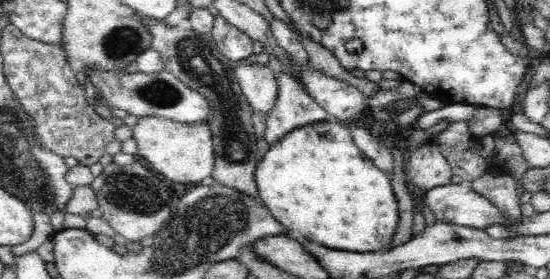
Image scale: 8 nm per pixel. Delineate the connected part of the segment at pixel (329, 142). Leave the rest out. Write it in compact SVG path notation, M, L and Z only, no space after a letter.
M337 120L328 124L327 134L319 135L319 122L313 122L269 146L255 170L258 196L271 216L288 230L303 235L308 242L349 253L387 252L393 246L393 234L399 224L399 206L391 185L393 173L374 165L354 143L347 125Z

